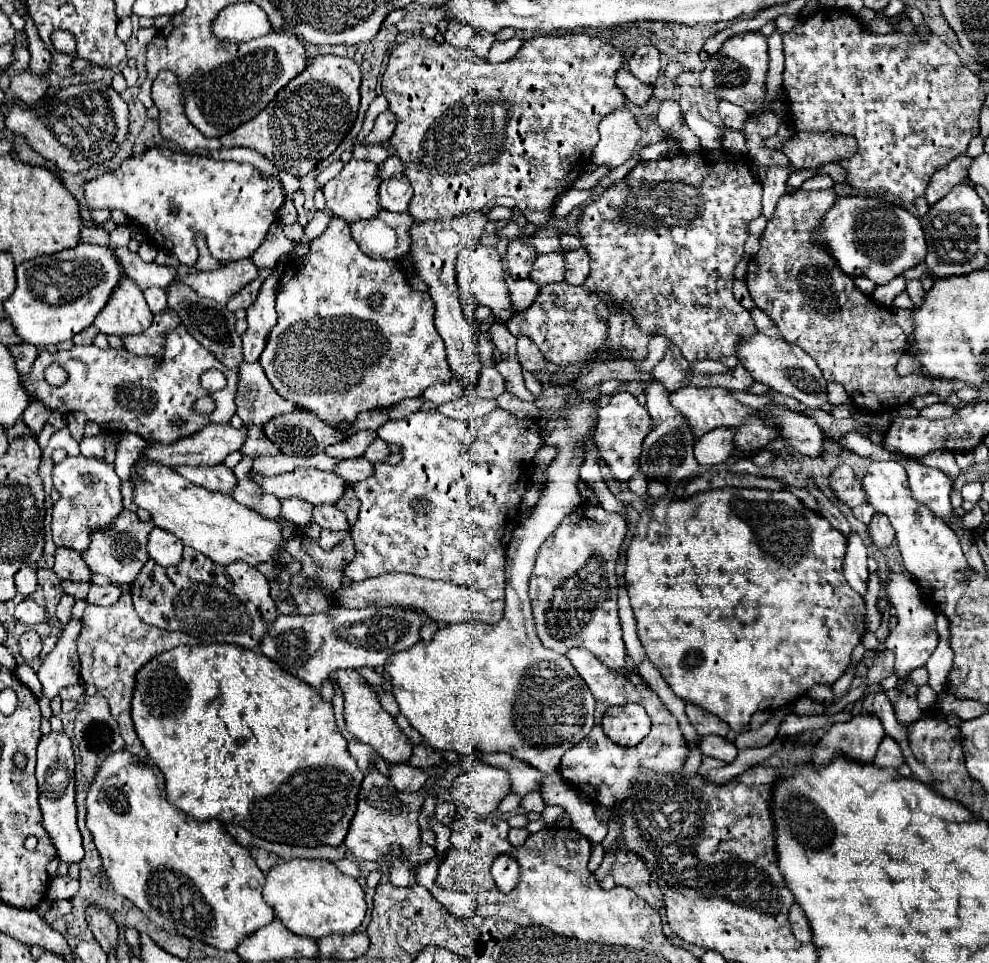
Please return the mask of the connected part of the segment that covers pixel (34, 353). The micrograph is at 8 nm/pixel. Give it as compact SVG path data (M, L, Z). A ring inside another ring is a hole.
M14 344L14 346L10 346L10 352L16 358L16 368L22 374L26 374L26 372L30 372L30 368L32 368L34 360L38 358L40 350L34 348L34 346L30 346L30 344Z

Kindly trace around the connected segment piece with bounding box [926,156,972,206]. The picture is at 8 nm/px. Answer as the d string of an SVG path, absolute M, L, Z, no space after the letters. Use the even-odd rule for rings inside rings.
M958 156L932 176L932 180L926 188L926 200L930 206L934 206L940 198L944 198L952 186L966 182L966 170L968 170L970 162L972 162L972 158Z

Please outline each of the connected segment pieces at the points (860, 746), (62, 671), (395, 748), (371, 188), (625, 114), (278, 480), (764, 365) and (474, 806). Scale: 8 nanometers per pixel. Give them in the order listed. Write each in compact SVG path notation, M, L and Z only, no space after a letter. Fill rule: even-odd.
M854 716L848 722L834 724L822 736L810 758L810 764L820 768L838 756L868 764L874 760L884 736L882 722L876 716Z
M70 618L64 626L54 650L44 658L38 674L38 680L44 688L44 694L52 700L58 696L58 690L80 682L80 660L76 654L76 640L82 630L80 618Z
M338 670L338 672L334 672L334 680L340 684L340 688L344 692L346 728L352 732L352 736L356 736L364 744L370 744L388 764L400 764L400 762L406 764L410 760L410 756L412 756L414 744L398 728L396 720L380 706L374 688L368 686L362 680L362 676L358 672L354 672L354 670Z
M350 160L348 164L344 164L344 168L340 170L338 176L334 176L332 180L328 180L322 188L324 196L326 196L326 206L332 214L336 214L338 218L352 222L352 220L368 220L372 216L378 216L378 212L382 210L382 206L378 204L378 164L368 162L368 160Z
M618 108L600 122L600 142L592 152L592 162L610 170L618 168L634 154L638 140L640 128L636 118L628 108Z
M318 468L294 470L268 478L250 474L250 478L280 500L296 496L310 504L336 504L348 486L348 482L342 480L338 474Z
M758 332L752 338L738 342L736 354L740 358L740 364L750 372L750 376L756 382L768 384L776 392L792 396L792 398L800 400L802 404L822 404L820 398L826 396L828 382L822 378L822 372L816 366L814 358L810 358L806 352L802 352L796 344L790 344L780 338L770 338L770 336L764 336Z
M474 762L468 772L454 778L450 794L454 802L484 816L494 812L500 800L510 794L510 778L500 768Z

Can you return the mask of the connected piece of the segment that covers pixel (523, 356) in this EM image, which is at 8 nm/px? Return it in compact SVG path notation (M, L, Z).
M520 336L516 352L518 352L518 360L522 368L532 370L532 372L546 372L546 358L540 354L540 350L532 344L530 338Z

